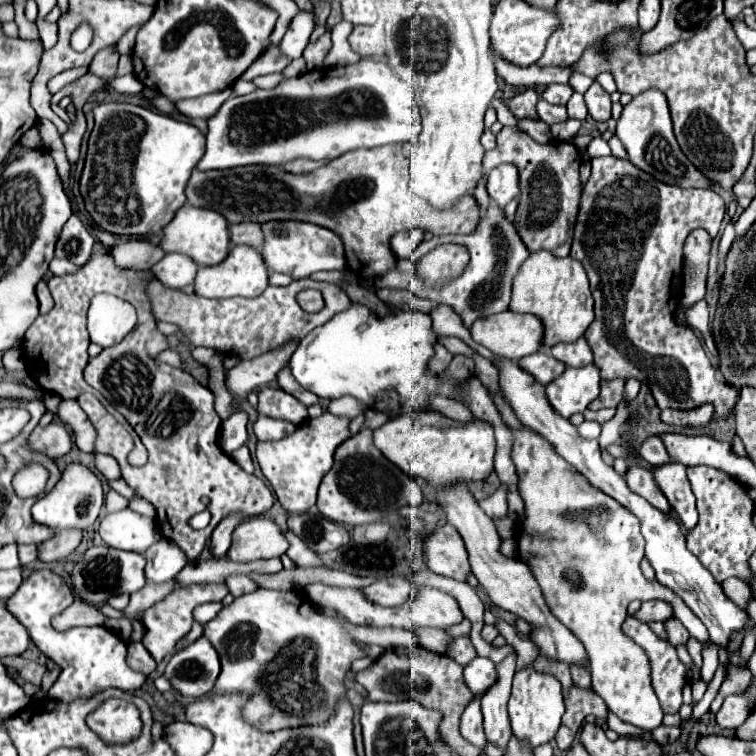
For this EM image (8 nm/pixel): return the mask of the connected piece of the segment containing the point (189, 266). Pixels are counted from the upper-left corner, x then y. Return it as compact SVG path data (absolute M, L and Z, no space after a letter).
M173 252L173 254L167 254L163 260L159 260L151 272L155 274L155 278L161 284L181 290L181 288L193 284L197 268L199 266L189 256Z

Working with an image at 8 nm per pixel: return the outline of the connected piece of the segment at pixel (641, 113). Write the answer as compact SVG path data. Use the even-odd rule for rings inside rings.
M657 88L645 90L645 94L637 94L627 106L623 106L621 118L617 120L615 134L625 144L629 160L653 174L657 180L665 184L677 184L681 188L711 188L713 182L707 180L681 152L673 130L671 130L671 114L665 94Z

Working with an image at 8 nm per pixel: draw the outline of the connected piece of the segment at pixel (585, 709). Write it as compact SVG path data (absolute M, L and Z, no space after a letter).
M537 658L533 664L535 664L537 672L545 672L545 674L555 676L563 686L567 710L563 714L563 722L561 722L561 728L555 736L555 742L561 750L567 750L571 746L571 742L575 740L577 730L583 726L583 718L589 714L595 714L597 718L607 718L607 706L593 690L575 688L575 684L571 680L570 668L567 666L559 664L559 662L551 664L547 658Z

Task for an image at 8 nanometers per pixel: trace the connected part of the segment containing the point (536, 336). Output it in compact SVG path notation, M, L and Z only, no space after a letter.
M505 310L505 312L493 314L493 316L475 320L473 328L469 328L469 332L477 344L481 344L481 346L489 348L491 352L495 352L497 356L503 356L509 360L519 360L523 356L529 356L529 354L541 350L543 328L541 328L541 320L537 320L537 316L533 316L533 314L517 314L517 312Z

